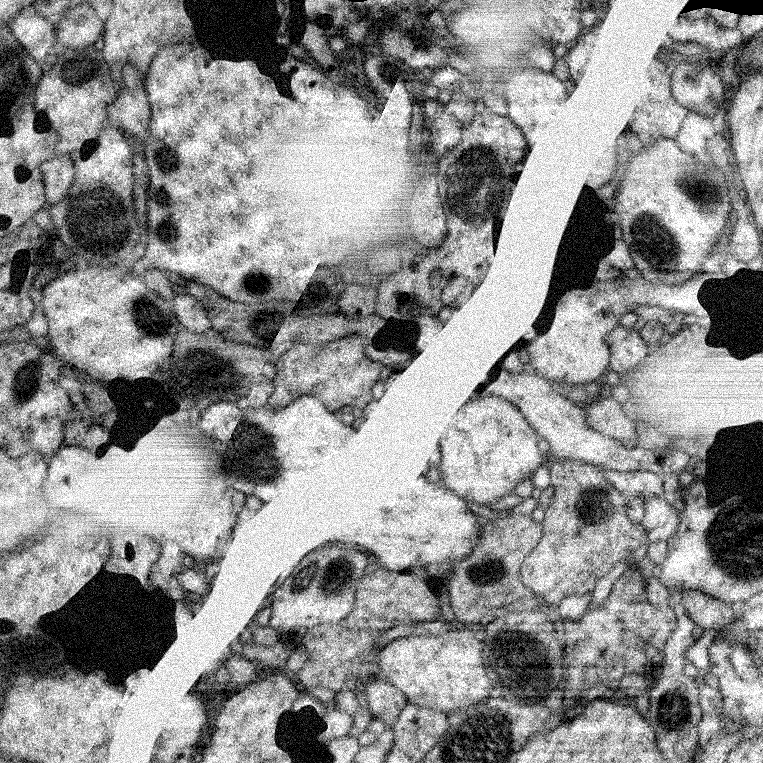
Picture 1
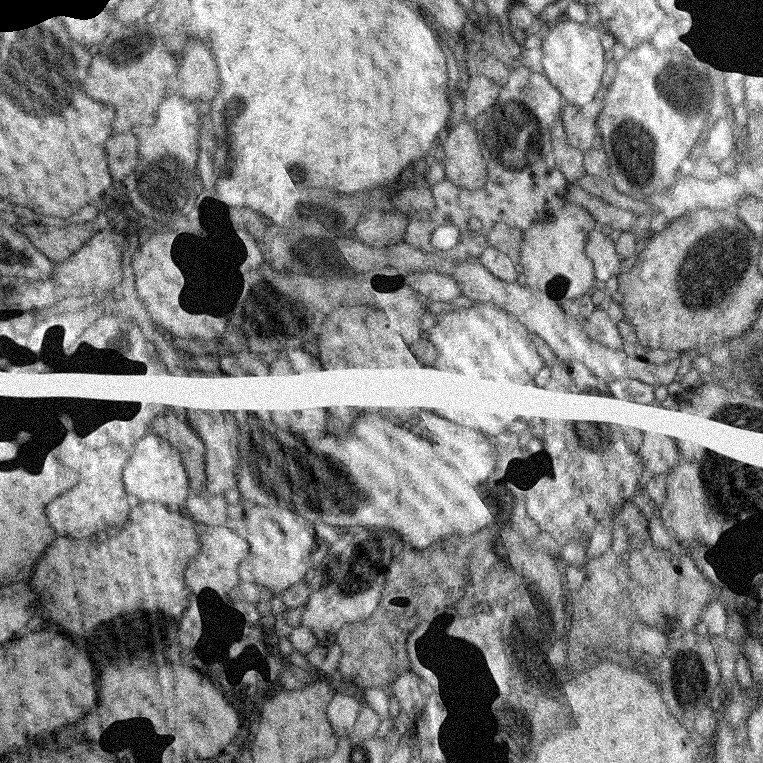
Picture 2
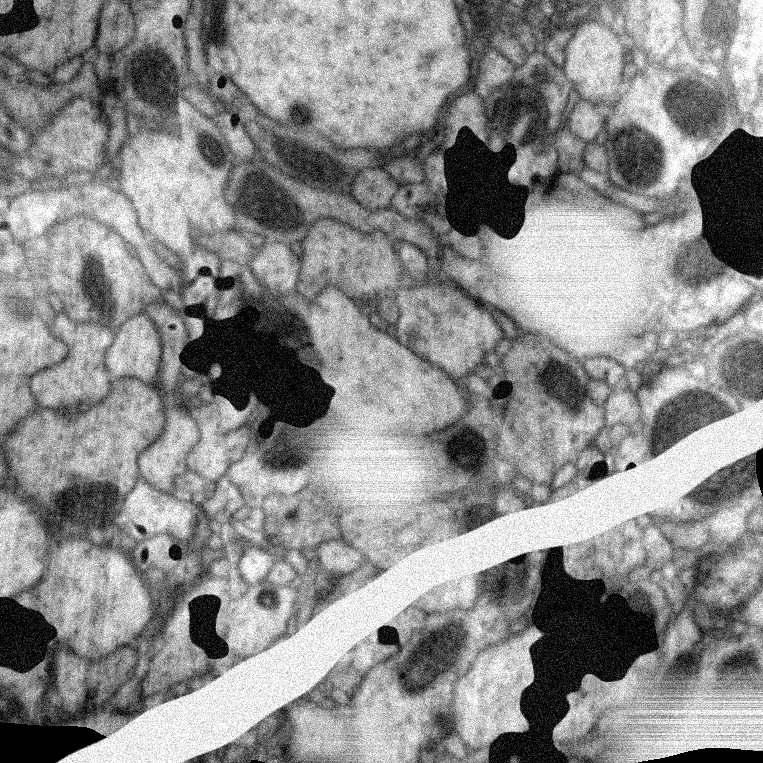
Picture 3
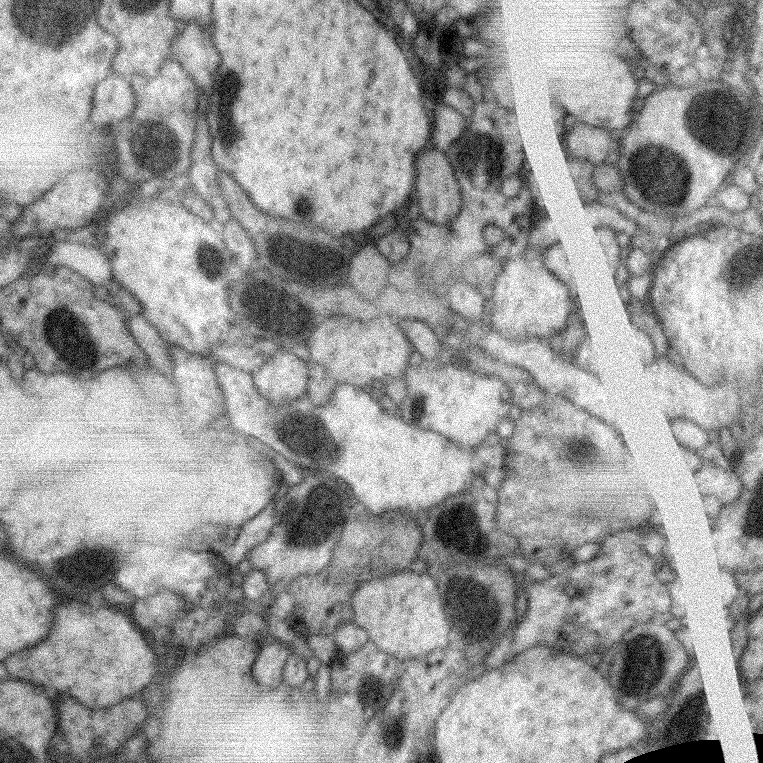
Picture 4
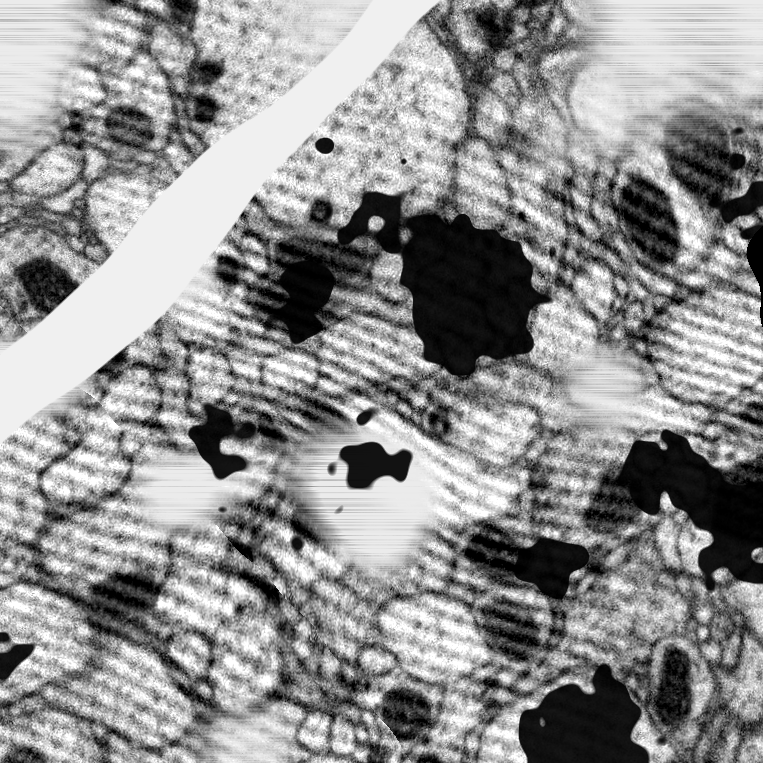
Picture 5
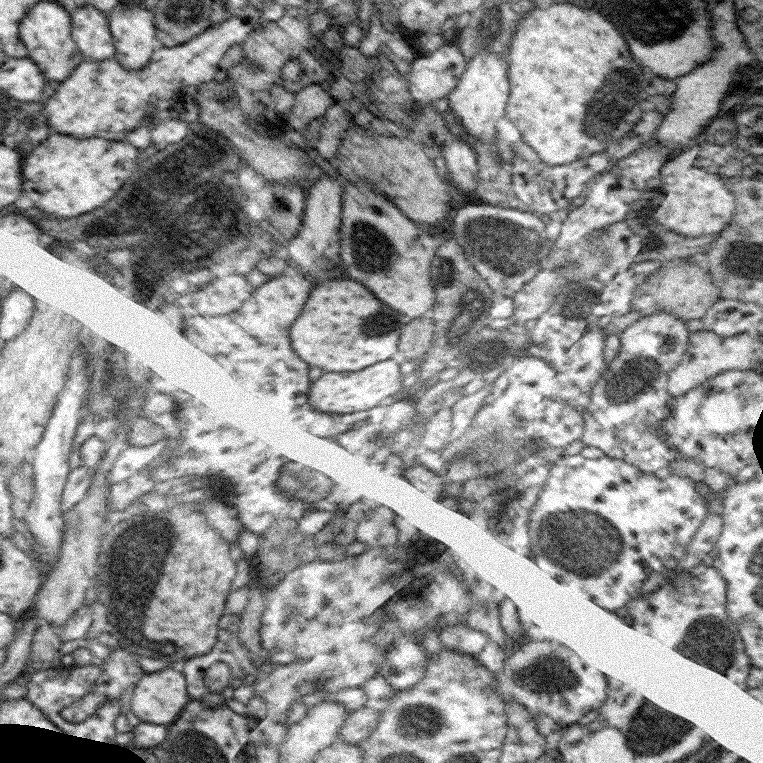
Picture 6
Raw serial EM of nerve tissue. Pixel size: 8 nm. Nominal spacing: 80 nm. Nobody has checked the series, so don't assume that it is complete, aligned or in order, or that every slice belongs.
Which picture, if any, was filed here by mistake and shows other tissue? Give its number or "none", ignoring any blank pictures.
6

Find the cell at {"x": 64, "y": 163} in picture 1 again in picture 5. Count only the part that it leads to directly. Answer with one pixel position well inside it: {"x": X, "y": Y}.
{"x": 82, "y": 90}

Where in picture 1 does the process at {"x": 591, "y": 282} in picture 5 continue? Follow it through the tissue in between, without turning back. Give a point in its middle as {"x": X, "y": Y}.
{"x": 628, "y": 349}

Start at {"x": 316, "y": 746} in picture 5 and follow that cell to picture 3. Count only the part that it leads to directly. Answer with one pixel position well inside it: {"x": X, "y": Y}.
{"x": 258, "y": 560}

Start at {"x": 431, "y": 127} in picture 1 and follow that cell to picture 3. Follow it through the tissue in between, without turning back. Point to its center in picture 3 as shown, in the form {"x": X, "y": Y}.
{"x": 496, "y": 70}

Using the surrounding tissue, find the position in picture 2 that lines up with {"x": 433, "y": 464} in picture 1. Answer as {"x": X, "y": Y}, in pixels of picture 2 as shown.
{"x": 430, "y": 362}

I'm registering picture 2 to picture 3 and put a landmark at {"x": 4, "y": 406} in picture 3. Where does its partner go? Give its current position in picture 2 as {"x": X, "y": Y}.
{"x": 27, "y": 545}

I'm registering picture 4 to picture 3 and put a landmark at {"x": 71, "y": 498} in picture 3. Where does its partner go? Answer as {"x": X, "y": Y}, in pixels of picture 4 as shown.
{"x": 64, "y": 562}

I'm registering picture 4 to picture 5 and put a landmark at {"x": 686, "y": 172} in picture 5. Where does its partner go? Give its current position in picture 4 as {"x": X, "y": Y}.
{"x": 705, "y": 138}

